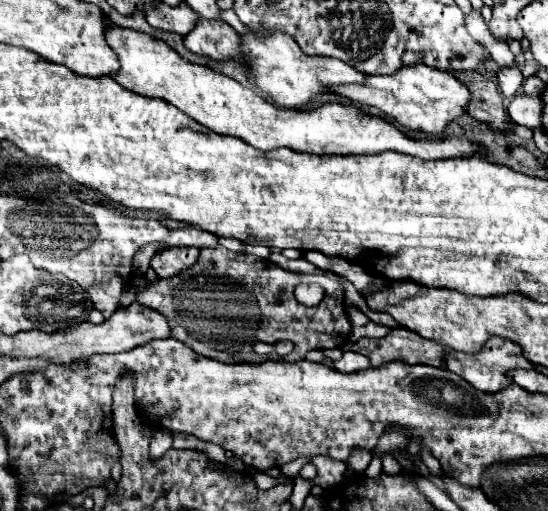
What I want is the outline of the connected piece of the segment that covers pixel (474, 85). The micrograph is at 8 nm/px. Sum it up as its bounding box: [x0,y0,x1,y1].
[450,70,508,132]

